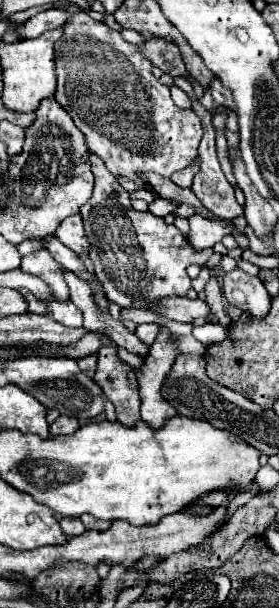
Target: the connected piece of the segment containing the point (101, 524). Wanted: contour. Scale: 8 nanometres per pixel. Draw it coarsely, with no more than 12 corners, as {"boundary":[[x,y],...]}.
{"boundary":[[83,514],[81,522],[87,530],[107,530],[109,520],[97,520]]}

